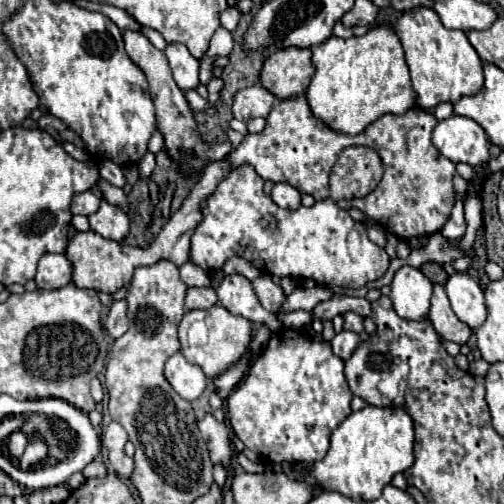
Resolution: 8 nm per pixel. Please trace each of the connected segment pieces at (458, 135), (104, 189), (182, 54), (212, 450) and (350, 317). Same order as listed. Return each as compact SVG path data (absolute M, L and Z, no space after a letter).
M465 116L441 120L433 130L433 144L455 164L465 162L471 166L485 166L491 160L487 134L475 120Z
M99 178L97 188L99 188L99 192L103 194L103 200L105 200L105 202L115 204L115 206L117 206L117 208L121 208L125 214L131 214L129 204L127 204L127 196L125 196L125 192L123 192L121 188L115 188L115 186L107 184L103 178Z
M167 44L165 56L169 60L169 66L173 70L173 78L181 90L195 90L199 86L199 74L197 74L197 62L187 46L183 44Z
M205 414L205 418L199 420L199 430L201 430L201 436L203 436L205 444L207 444L211 462L215 466L229 468L231 458L233 458L229 428L223 422L217 422L213 418L213 414Z
M347 312L345 314L345 324L343 324L345 330L351 330L351 332L357 332L361 334L365 328L363 328L363 318L359 314L353 314L353 312Z

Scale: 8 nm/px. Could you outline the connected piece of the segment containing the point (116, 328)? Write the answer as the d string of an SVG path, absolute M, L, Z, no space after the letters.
M115 300L111 310L109 310L109 316L105 320L105 326L107 326L107 332L113 336L113 338L119 338L127 332L129 324L127 324L127 302L125 300Z

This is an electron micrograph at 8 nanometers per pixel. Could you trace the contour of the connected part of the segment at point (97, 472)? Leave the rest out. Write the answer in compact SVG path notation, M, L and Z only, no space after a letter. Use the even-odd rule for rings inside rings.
M99 460L87 464L87 468L83 470L83 476L85 476L85 478L103 478L105 474L107 474L107 470L105 470L103 462L99 462Z

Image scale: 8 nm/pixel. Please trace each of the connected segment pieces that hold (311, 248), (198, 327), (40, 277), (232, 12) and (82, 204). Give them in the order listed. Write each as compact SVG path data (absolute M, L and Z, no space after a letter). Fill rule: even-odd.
M249 164L235 168L229 178L225 178L207 198L203 220L195 228L195 234L191 238L191 262L201 266L203 270L217 270L227 258L235 254L247 258L265 274L273 274L279 278L311 278L321 286L341 288L361 288L367 282L381 278L389 268L387 252L373 244L367 236L365 226L353 220L347 210L339 208L333 198L315 202L311 208L301 206L297 210L283 210L271 200L271 196L263 192L263 178Z
M215 304L209 310L189 310L185 312L179 324L179 342L183 356L189 362L199 364L207 378L219 376L233 362L237 362L245 352L251 336L253 336L253 322L249 322L243 316L227 312L227 308L223 308L221 304Z
M43 254L37 264L35 284L43 290L63 288L71 282L71 262L65 254Z
M227 8L220 14L220 24L229 31L236 29L241 13L236 8Z
M87 190L87 192L81 192L79 196L73 198L71 212L73 214L85 214L85 216L89 216L89 214L93 214L93 212L99 210L99 204L101 204L101 198L95 196L91 190Z

